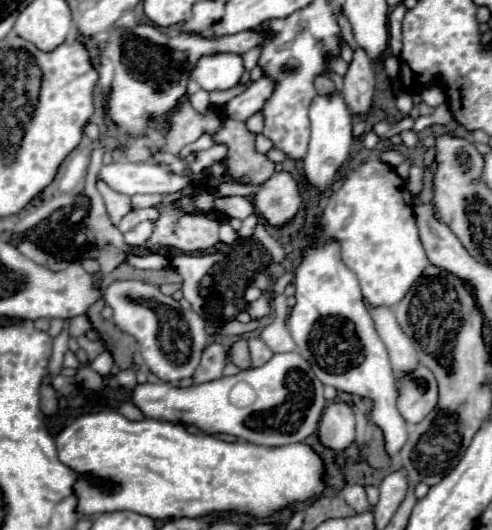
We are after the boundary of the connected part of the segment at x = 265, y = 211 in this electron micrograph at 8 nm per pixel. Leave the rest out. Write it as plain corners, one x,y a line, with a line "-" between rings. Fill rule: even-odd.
278,171
266,179
254,193
254,213
258,213
268,225
288,225
302,207
300,185
288,171

